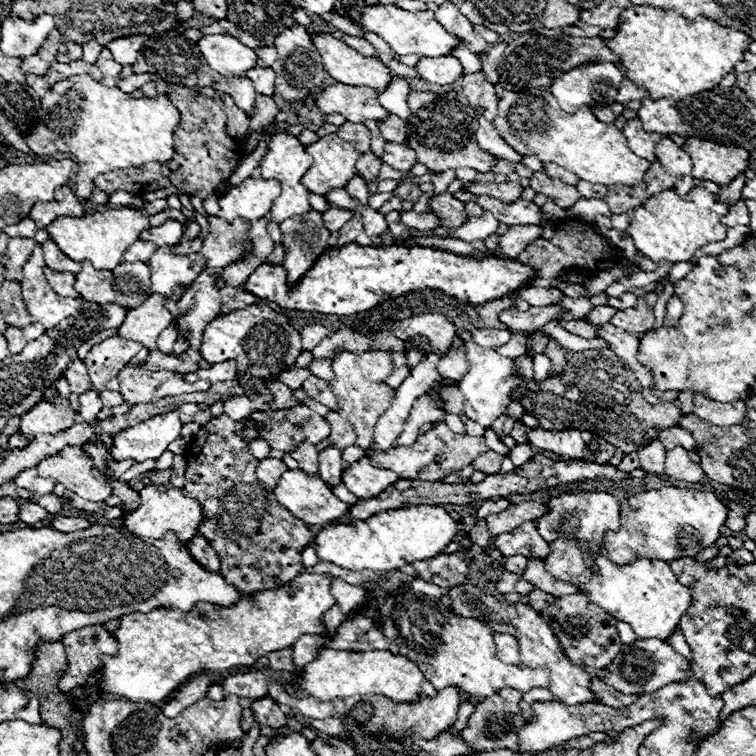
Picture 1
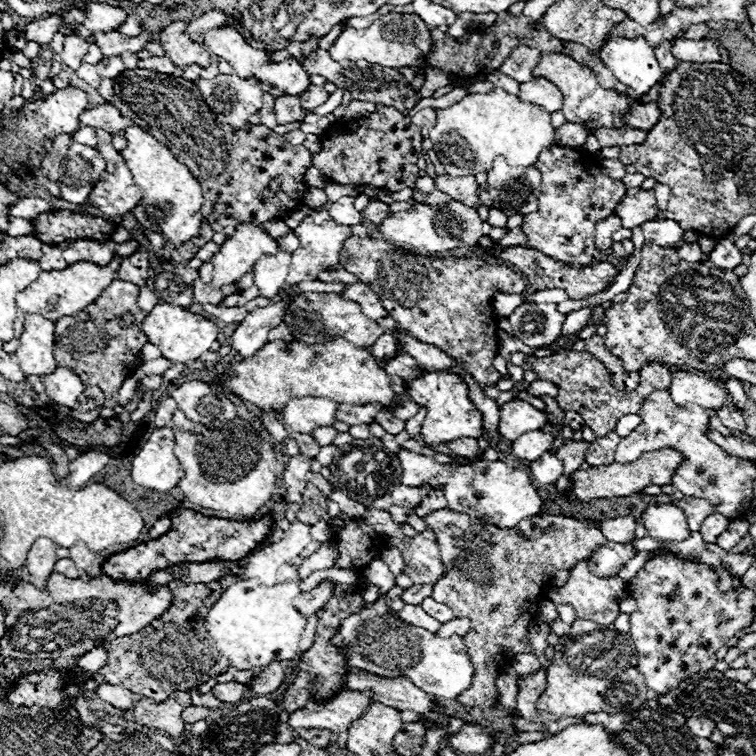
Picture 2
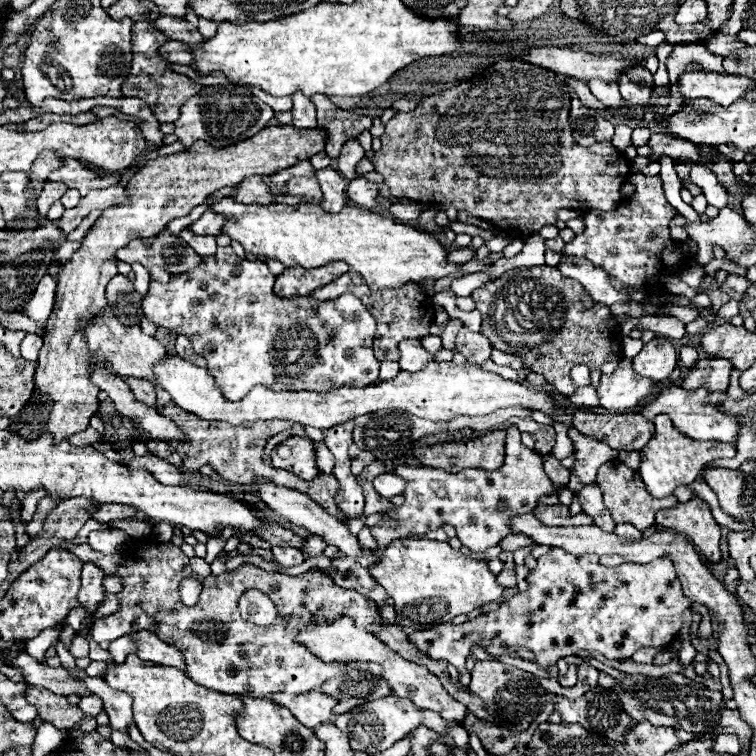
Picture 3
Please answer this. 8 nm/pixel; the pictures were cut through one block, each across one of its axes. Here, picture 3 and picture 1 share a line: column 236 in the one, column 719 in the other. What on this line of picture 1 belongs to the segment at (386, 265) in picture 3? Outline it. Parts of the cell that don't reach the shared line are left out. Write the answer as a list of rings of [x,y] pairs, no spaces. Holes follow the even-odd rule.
[[[702,186],[694,188],[684,196],[668,190],[664,194],[656,194],[656,198],[650,198],[648,202],[644,202],[644,206],[628,210],[628,236],[634,240],[636,250],[648,256],[652,262],[688,262],[700,246],[726,238],[728,228],[720,222],[724,214],[728,214],[728,206],[716,202],[716,196]]]

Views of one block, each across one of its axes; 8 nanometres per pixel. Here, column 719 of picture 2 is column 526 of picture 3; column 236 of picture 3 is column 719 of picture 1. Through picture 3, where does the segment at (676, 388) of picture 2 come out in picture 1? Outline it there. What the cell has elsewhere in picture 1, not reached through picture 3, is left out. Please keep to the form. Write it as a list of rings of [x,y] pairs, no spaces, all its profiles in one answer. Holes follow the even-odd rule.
[[[696,394],[694,396],[694,414],[698,418],[704,418],[718,426],[732,426],[732,424],[740,424],[744,420],[746,404],[744,404],[744,400],[718,402],[718,400],[704,398],[702,394]]]

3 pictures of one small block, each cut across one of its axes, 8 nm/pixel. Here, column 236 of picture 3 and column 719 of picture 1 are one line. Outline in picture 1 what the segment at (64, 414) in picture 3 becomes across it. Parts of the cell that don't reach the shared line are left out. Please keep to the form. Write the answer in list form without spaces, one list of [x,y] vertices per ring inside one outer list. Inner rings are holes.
[[[688,138],[682,150],[692,160],[692,176],[716,184],[728,184],[732,178],[746,170],[748,150],[738,146],[724,146],[700,138]]]

